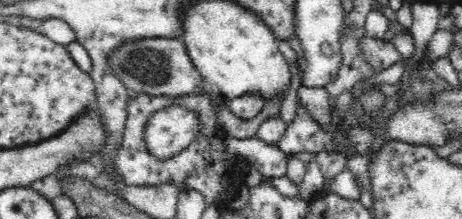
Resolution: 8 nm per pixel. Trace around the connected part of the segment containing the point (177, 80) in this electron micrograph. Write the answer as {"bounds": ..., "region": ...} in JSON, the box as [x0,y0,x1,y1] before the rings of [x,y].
{"bounds":[106,37,206,96],"region":[[[142,37],[124,41],[112,49],[112,53],[108,53],[106,60],[122,86],[136,94],[180,96],[206,90],[200,72],[194,69],[186,52],[186,44],[179,38]]]}

